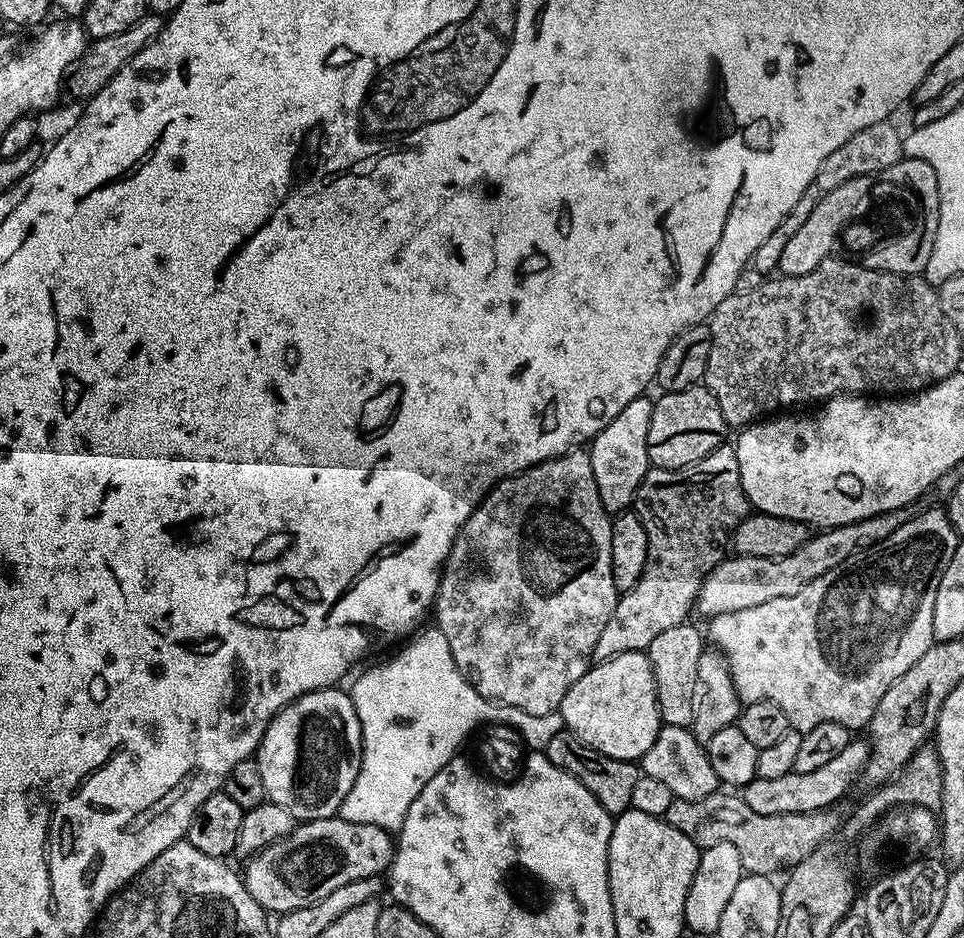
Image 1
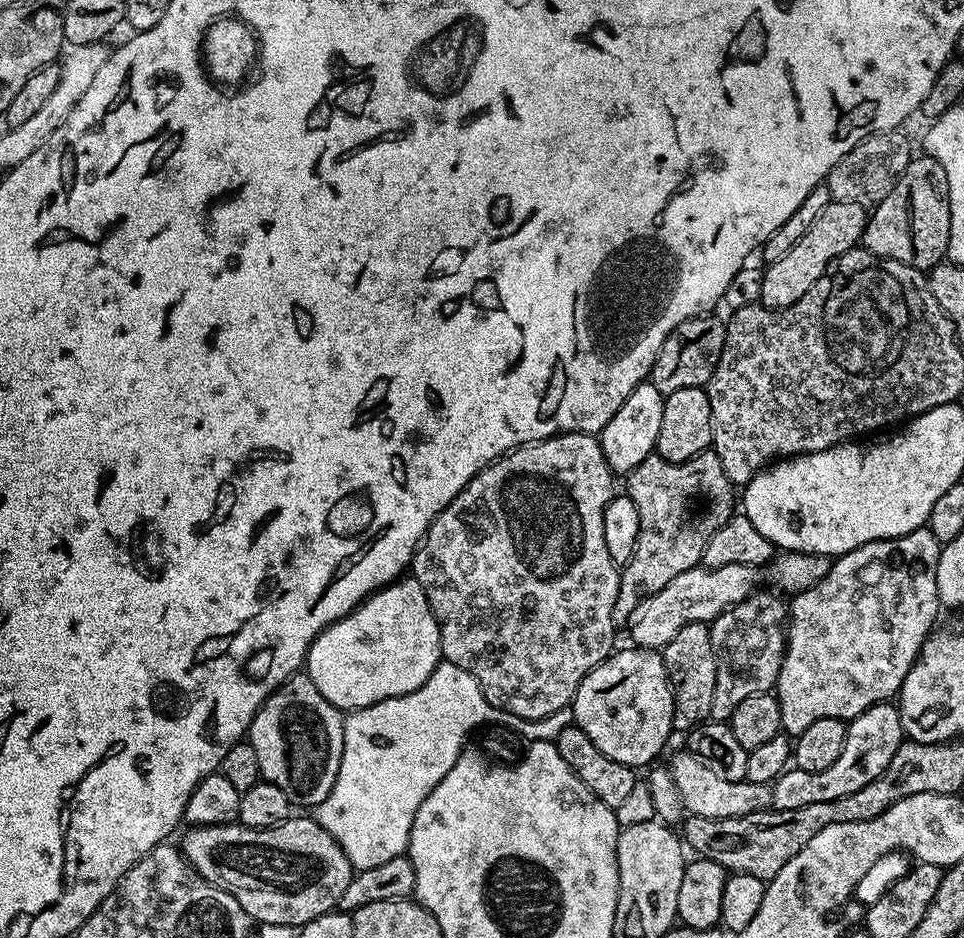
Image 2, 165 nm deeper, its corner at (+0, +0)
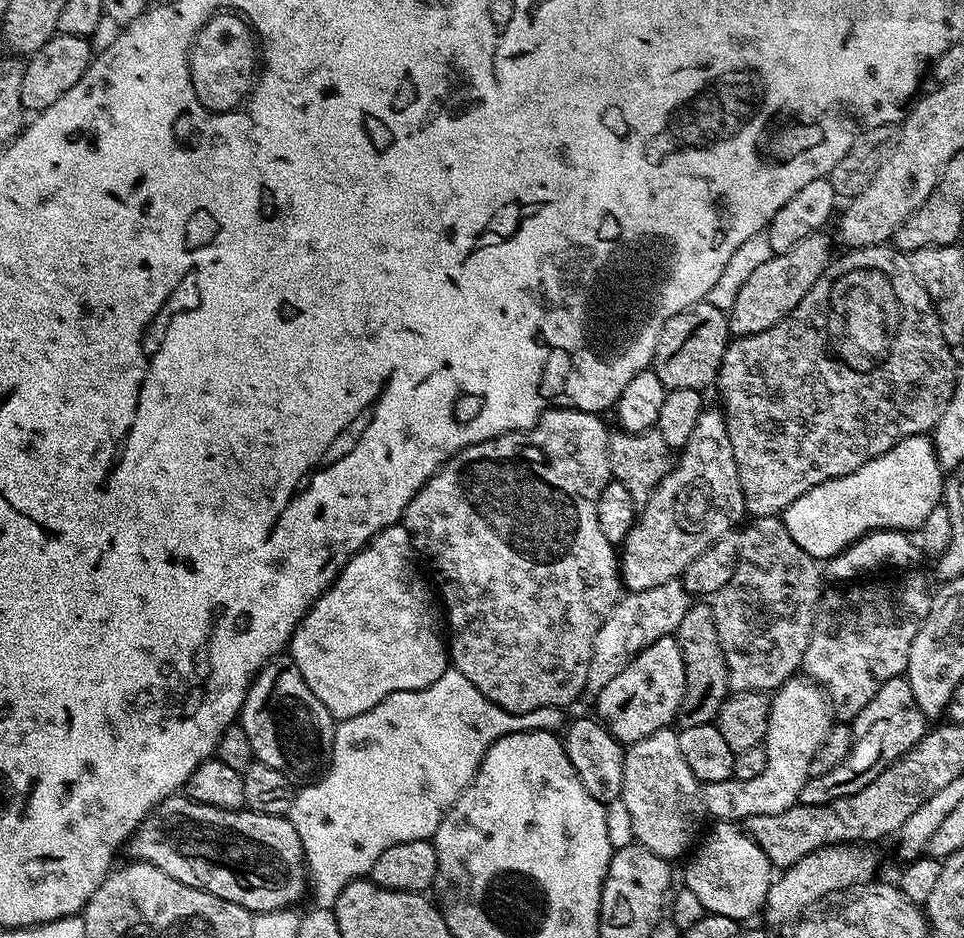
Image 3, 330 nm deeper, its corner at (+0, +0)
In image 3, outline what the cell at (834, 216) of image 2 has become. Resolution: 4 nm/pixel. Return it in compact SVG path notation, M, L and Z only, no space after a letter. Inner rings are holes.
M822 231L810 234L810 238L802 238L802 242L798 242L798 246L773 254L768 261L759 266L758 270L755 270L754 274L751 274L750 278L743 283L742 288L738 290L732 308L726 312L728 330L733 337L749 336L758 334L762 330L770 330L770 326L782 322L782 318L786 318L786 314L790 314L790 310L794 310L794 306L798 306L798 302L802 302L802 298L806 298L806 294L810 294L810 286L814 286L814 282L818 282L820 275L827 270L828 265L834 259L832 240L828 235L827 231Z

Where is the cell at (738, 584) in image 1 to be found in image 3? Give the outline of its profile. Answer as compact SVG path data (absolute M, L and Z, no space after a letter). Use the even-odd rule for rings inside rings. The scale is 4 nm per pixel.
M679 579L662 582L662 586L650 586L650 590L628 592L621 595L620 600L614 606L614 610L610 610L610 614L604 617L602 626L594 638L594 650L590 654L590 670L586 678L587 691L592 694L600 692L606 686L606 682L611 682L617 674L622 674L625 666L638 653L649 648L658 638L673 635L678 622L682 622L682 618L686 618L686 610L691 608L693 603L693 597L689 596Z

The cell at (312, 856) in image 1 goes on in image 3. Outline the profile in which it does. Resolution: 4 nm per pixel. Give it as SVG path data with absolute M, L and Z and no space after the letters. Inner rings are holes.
M177 794L153 808L126 848L132 851L133 861L145 860L178 882L232 900L253 914L291 908L306 892L302 842L287 816L218 810Z

